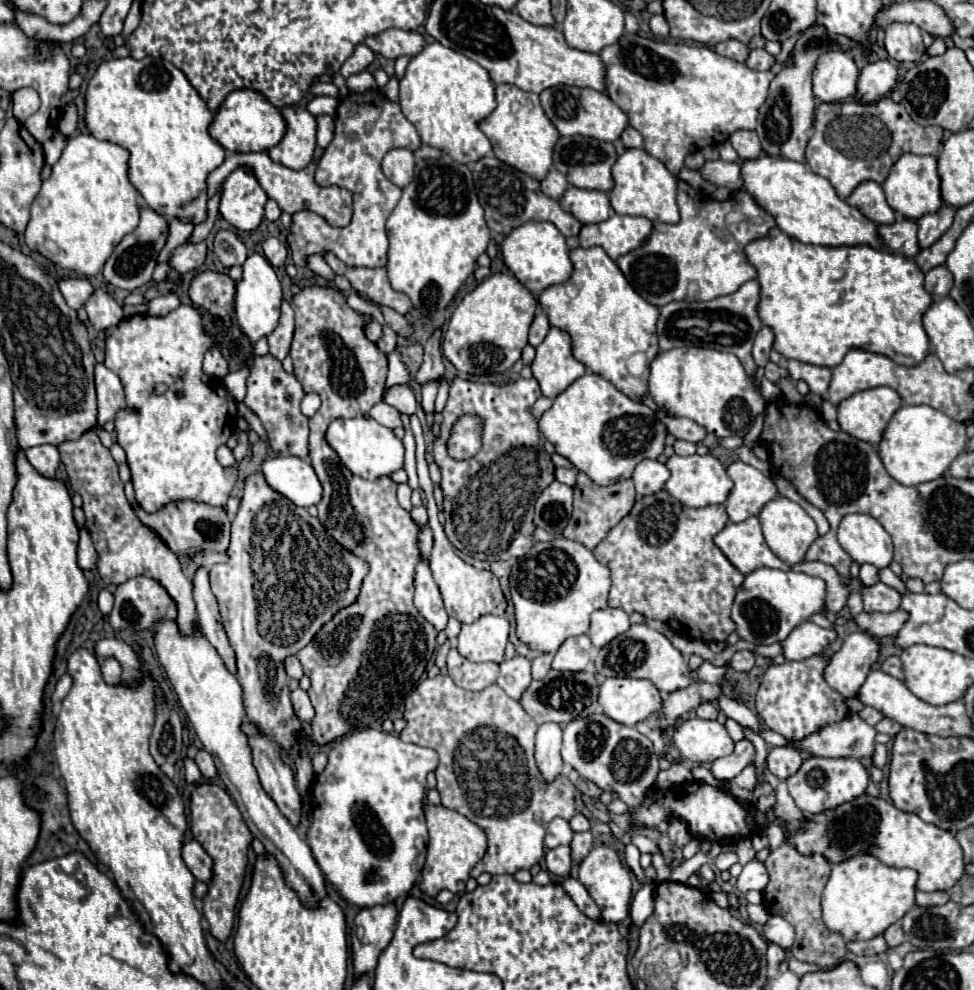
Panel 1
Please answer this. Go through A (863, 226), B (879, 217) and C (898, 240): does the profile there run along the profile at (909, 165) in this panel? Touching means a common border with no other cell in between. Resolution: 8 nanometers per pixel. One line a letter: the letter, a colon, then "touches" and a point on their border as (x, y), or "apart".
A: apart
B: touches (886, 199)
C: touches (910, 218)

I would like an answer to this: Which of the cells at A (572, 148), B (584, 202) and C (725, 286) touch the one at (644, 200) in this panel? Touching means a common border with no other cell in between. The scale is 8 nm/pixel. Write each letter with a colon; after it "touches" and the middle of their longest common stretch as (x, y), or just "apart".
A: touches (612, 175)
B: touches (610, 202)
C: touches (677, 209)

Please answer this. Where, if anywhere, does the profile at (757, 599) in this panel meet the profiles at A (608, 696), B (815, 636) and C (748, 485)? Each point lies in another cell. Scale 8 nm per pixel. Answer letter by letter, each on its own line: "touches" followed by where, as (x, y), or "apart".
A: apart
B: touches (792, 629)
C: apart

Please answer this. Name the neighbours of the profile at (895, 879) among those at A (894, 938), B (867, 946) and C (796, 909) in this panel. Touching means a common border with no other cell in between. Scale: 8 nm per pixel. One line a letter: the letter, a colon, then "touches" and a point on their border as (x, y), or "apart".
A: touches (890, 925)
B: touches (865, 939)
C: touches (821, 909)

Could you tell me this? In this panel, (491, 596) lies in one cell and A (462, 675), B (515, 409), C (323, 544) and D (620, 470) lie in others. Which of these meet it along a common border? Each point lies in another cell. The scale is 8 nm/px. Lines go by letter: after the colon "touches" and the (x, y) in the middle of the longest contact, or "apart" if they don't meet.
A: apart
B: touches (452, 543)
C: apart
D: apart

